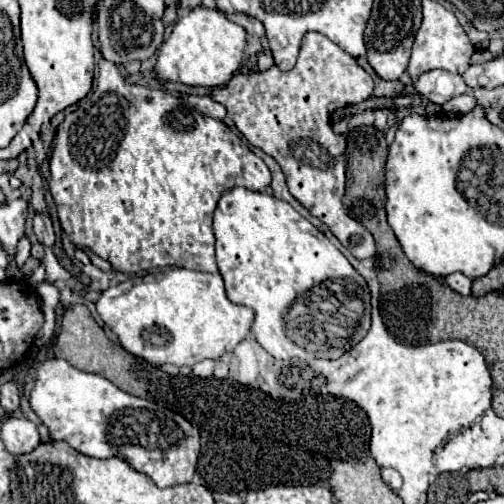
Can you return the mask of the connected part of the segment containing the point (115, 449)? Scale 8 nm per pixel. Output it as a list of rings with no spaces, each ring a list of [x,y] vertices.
[[[64,359],[36,363],[36,385],[30,393],[30,407],[50,429],[54,441],[66,441],[76,451],[106,459],[120,457],[136,471],[146,473],[160,487],[192,481],[200,455],[198,431],[178,413],[134,397],[100,375],[72,367]]]

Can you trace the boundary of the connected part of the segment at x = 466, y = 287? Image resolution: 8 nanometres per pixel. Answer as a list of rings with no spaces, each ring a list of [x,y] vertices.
[[[452,273],[452,275],[448,275],[444,281],[446,281],[446,285],[448,285],[450,289],[454,289],[456,293],[460,293],[460,295],[470,295],[472,279],[466,277],[464,273]]]

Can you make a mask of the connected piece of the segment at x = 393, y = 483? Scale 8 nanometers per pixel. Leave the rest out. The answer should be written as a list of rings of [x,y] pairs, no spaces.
[[[382,469],[382,479],[386,485],[390,485],[392,491],[398,491],[402,487],[402,477],[396,469]]]

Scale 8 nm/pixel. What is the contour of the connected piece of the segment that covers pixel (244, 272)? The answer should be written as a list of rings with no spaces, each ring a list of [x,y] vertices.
[[[236,187],[236,189],[230,189],[226,191],[218,205],[216,205],[216,211],[214,211],[214,223],[212,223],[212,229],[214,229],[214,237],[216,237],[216,263],[218,263],[218,269],[220,269],[220,275],[224,279],[224,285],[226,285],[226,295],[232,303],[236,305],[246,305],[254,311],[254,323],[252,323],[252,333],[256,337],[256,341],[276,359],[282,359],[282,361],[288,361],[288,359],[314,359],[314,357],[320,357],[320,359],[338,359],[342,353],[346,353],[348,349],[352,349],[358,341],[362,341],[362,337],[368,333],[370,329],[370,293],[368,293],[368,285],[366,281],[362,279],[362,275],[348,263],[348,259],[328,241],[328,237],[324,233],[320,233],[308,219],[304,219],[292,205],[288,205],[286,201],[274,197],[274,195],[268,195],[268,193],[256,193],[256,191],[250,191],[250,189],[244,189],[244,187]]]

